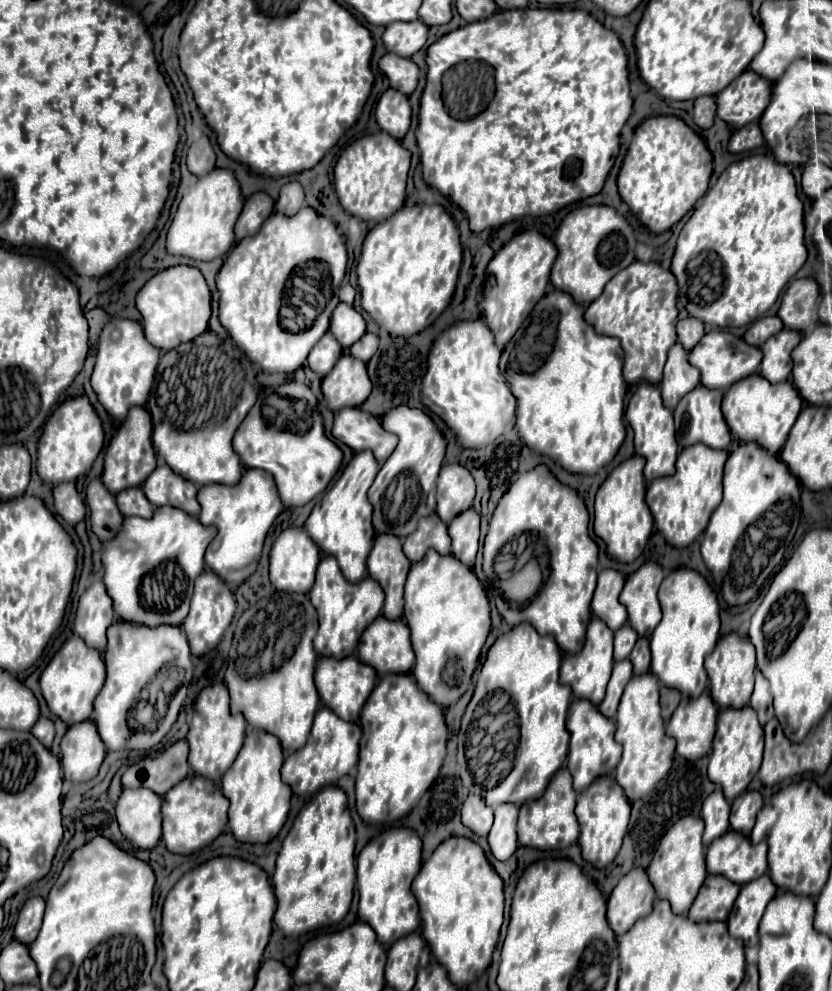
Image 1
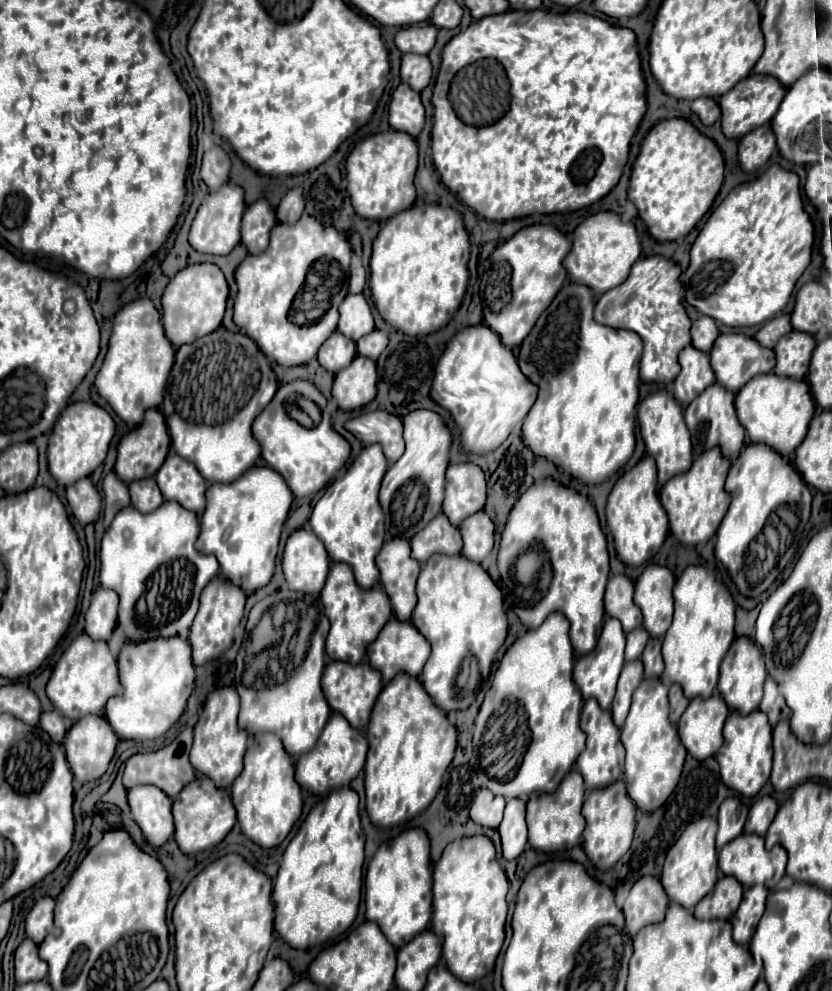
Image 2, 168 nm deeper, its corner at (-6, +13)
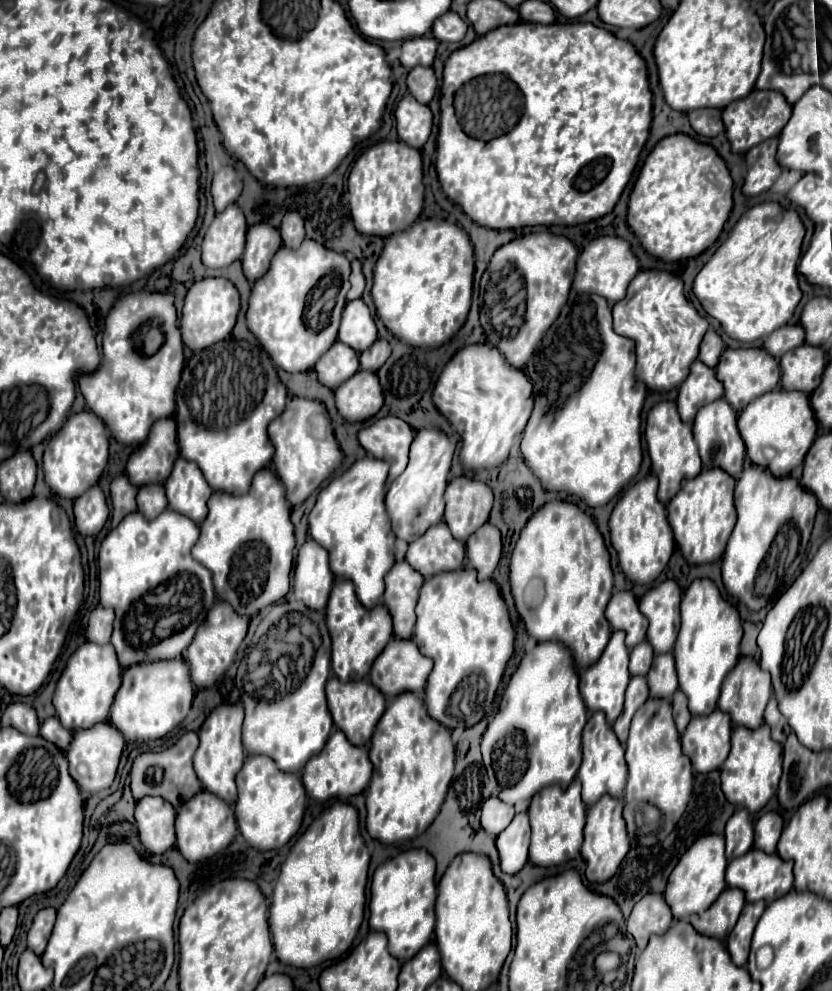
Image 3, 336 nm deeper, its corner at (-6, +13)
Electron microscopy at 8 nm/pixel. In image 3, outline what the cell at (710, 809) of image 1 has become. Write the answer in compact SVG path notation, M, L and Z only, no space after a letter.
M746 809L734 811L730 821L726 823L724 837L726 837L726 857L728 859L740 857L752 847L754 829L752 829L752 817L750 813L746 813Z

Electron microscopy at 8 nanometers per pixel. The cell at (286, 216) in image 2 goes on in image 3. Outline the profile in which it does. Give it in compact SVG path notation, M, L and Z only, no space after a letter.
M288 211L282 219L280 225L280 235L282 235L282 243L290 249L296 249L302 239L304 239L304 221L296 211Z

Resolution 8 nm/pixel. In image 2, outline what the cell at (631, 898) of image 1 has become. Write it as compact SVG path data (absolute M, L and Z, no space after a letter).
M642 877L634 883L622 909L626 917L626 931L636 937L640 929L660 923L664 919L668 903L670 901L660 881L654 877Z

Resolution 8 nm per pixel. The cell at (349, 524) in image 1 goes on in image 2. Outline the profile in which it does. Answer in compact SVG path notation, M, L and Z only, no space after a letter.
M380 445L364 447L362 453L348 467L348 471L326 489L326 493L316 503L310 517L310 527L314 535L326 545L330 559L336 563L350 565L362 589L372 589L372 585L380 581L376 555L380 553L386 541L386 527L384 527L382 507L378 501L378 491L386 469L388 469L388 461Z

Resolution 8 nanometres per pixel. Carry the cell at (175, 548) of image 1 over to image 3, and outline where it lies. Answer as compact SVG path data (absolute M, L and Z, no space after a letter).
M172 509L162 511L156 519L146 519L142 513L134 511L130 517L124 517L118 527L114 527L102 541L98 553L98 575L100 575L100 603L104 607L114 607L116 621L112 633L112 645L116 649L118 661L122 667L142 663L142 661L158 661L158 659L174 659L182 657L184 649L190 645L196 627L202 623L204 615L216 601L214 585L210 571L192 559L192 547L198 541L198 525L190 521L190 517L182 513L174 513Z

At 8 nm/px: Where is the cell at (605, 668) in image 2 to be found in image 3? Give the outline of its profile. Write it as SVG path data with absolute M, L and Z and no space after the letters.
M614 631L612 637L610 637L610 645L606 645L602 657L590 669L582 669L578 673L578 677L580 677L580 693L582 693L582 699L584 699L586 707L588 707L588 711L604 711L608 723L612 725L614 719L622 711L624 691L626 691L626 685L630 681L628 647L624 645L624 633Z

